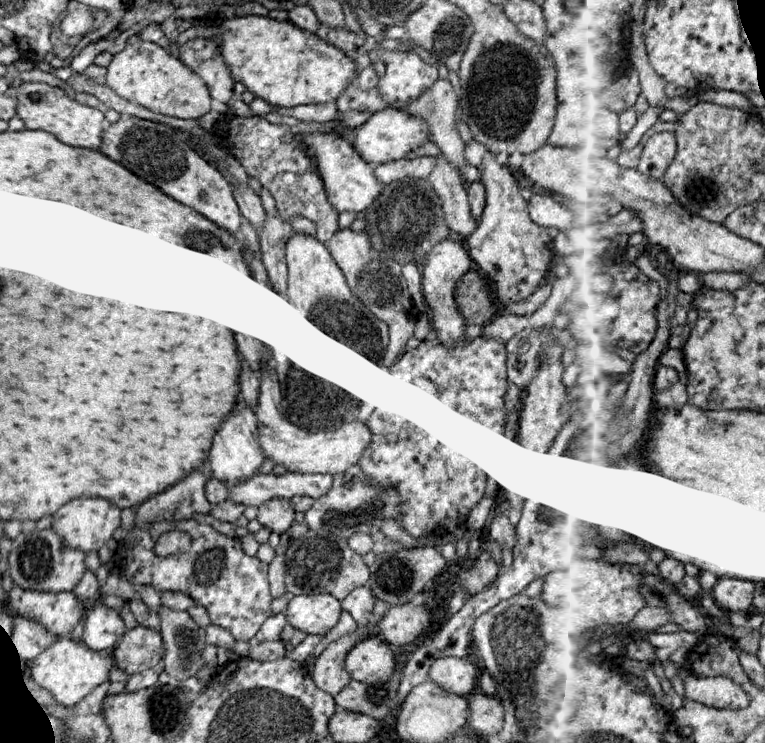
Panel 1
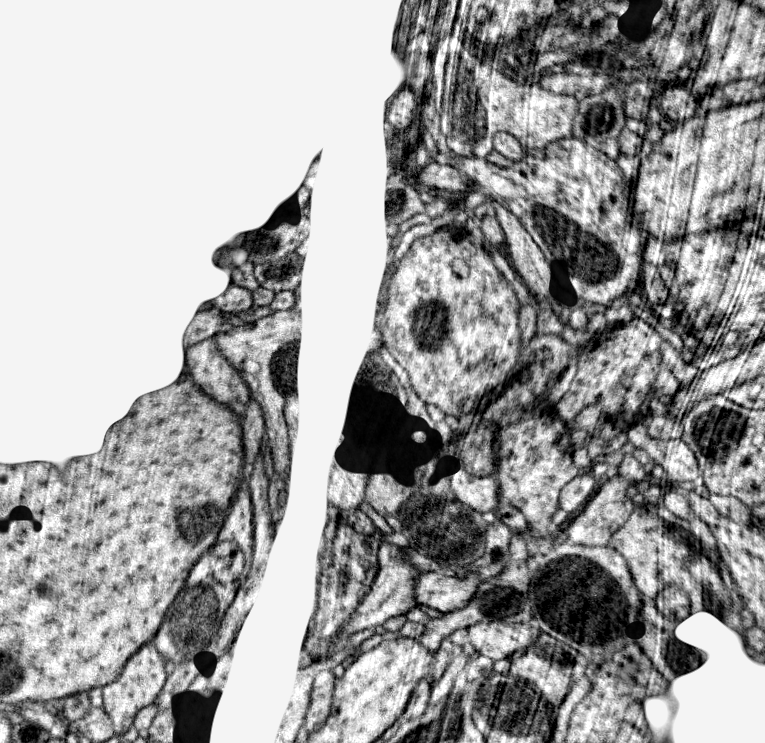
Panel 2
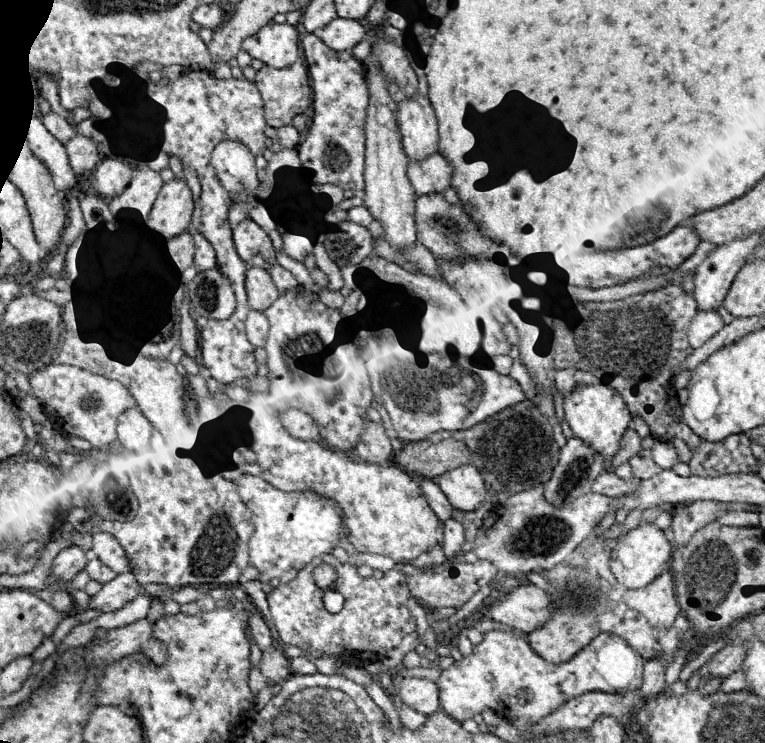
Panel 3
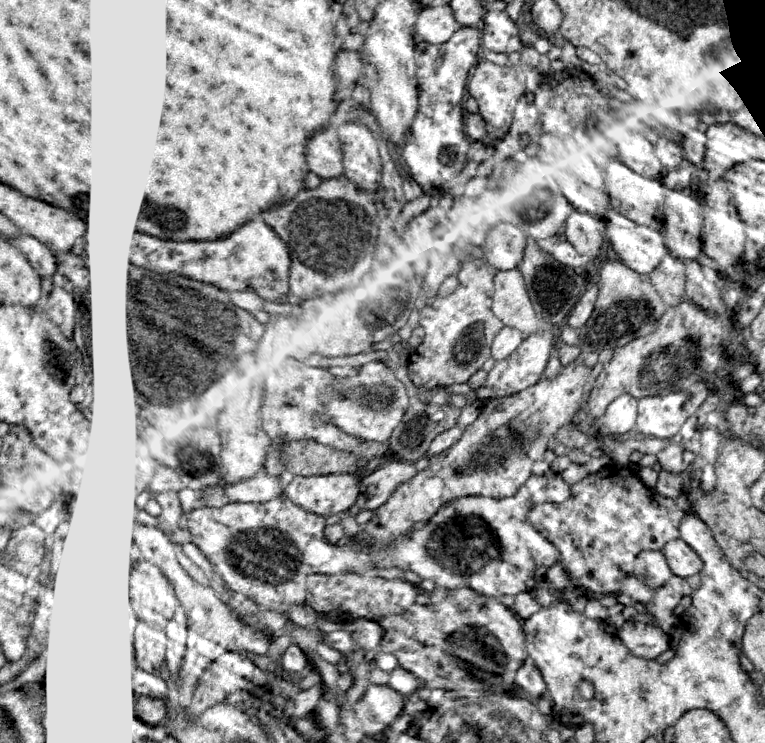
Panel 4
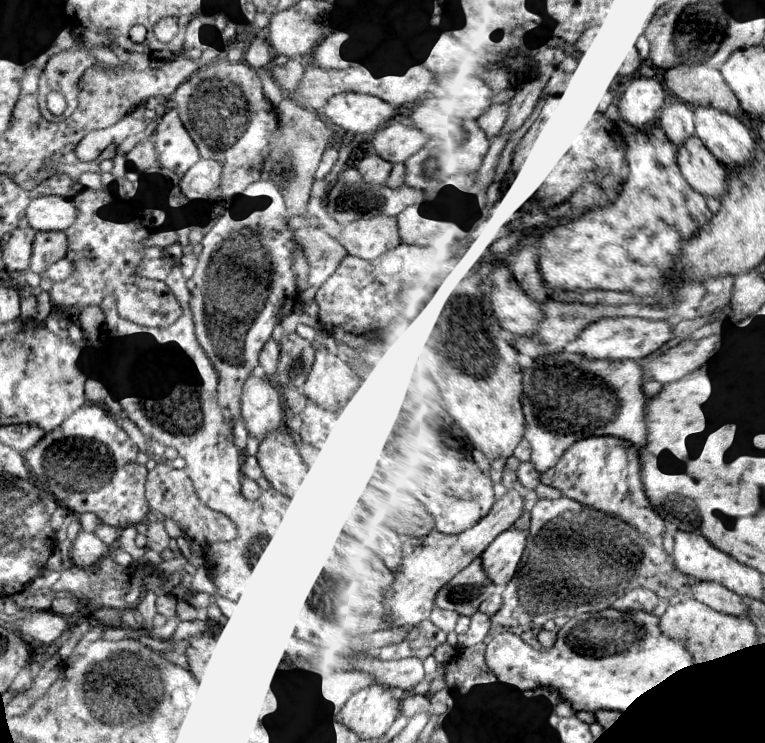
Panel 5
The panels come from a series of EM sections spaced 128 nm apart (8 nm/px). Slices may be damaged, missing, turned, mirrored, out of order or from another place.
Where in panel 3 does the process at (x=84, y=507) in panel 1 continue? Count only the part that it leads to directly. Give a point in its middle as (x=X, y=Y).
(x=417, y=120)

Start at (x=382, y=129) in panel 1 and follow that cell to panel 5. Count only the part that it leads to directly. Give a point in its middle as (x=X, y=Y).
(x=501, y=563)

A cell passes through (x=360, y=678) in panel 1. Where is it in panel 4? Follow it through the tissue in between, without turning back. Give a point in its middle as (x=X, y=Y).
(x=579, y=178)

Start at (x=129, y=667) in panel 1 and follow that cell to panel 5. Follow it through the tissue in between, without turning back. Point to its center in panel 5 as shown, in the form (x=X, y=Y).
(x=642, y=101)

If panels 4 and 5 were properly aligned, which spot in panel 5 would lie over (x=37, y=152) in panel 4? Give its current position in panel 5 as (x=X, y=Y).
(x=759, y=530)

